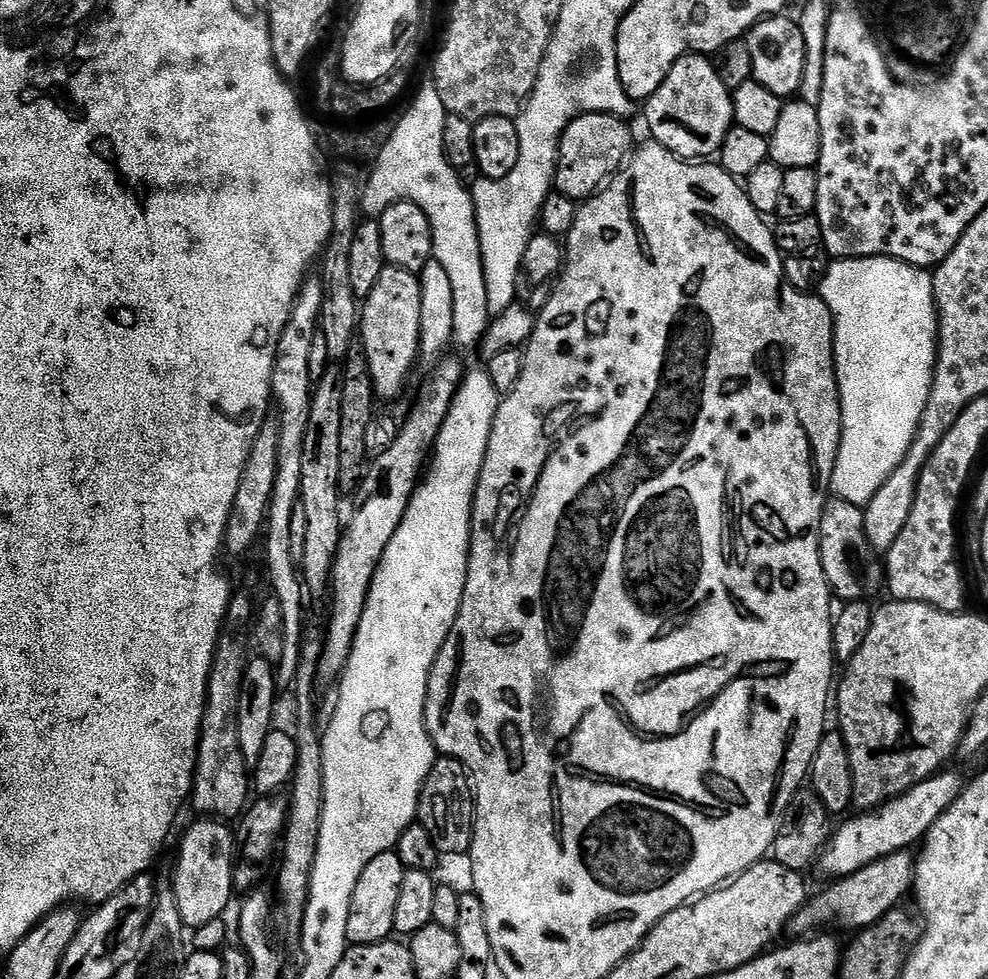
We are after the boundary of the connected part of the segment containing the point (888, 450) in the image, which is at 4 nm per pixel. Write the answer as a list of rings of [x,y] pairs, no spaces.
[[[867,256],[861,260],[836,260],[829,263],[828,271],[819,281],[818,295],[832,315],[832,349],[836,363],[836,385],[840,387],[842,430],[840,431],[840,449],[834,462],[831,491],[839,499],[846,502],[867,506],[874,498],[874,494],[878,494],[878,490],[882,490],[886,478],[890,478],[890,474],[894,474],[894,470],[900,465],[902,458],[906,458],[912,445],[912,439],[916,436],[916,431],[920,425],[922,410],[926,410],[926,402],[930,398],[932,370],[936,366],[936,337],[938,335],[938,317],[936,315],[932,272],[915,268],[912,264],[903,264],[901,260],[892,260],[888,256]]]

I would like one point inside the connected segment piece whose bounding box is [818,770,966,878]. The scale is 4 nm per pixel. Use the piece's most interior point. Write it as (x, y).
(897, 825)

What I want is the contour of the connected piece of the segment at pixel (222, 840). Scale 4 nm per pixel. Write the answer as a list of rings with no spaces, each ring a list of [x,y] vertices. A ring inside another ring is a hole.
[[[200,818],[188,828],[188,833],[180,840],[180,857],[176,860],[176,877],[170,884],[171,891],[176,894],[176,905],[180,920],[185,929],[195,930],[198,926],[206,926],[206,922],[221,919],[234,897],[232,879],[238,863],[238,845],[233,829],[227,823],[215,818]]]

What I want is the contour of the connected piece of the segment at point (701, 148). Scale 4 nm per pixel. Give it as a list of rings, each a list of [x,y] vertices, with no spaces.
[[[689,54],[674,62],[672,69],[666,74],[662,86],[654,90],[654,94],[643,105],[644,120],[652,131],[651,139],[666,150],[670,150],[681,160],[700,162],[705,158],[712,158],[719,153],[726,134],[734,127],[732,118],[732,93],[726,86],[722,86],[722,78],[717,65],[712,64],[707,55]]]

